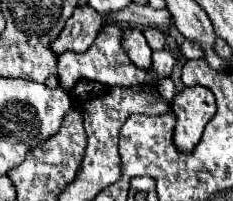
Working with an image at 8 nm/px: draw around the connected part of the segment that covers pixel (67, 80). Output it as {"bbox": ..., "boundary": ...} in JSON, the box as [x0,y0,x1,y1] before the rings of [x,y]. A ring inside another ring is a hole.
{"bbox":[57,23,204,90],"boundary":[[[107,23],[101,30],[101,34],[97,36],[97,40],[93,42],[93,46],[83,52],[65,52],[59,56],[57,60],[57,78],[59,84],[65,90],[71,90],[79,80],[87,78],[87,80],[95,80],[95,82],[105,82],[109,86],[137,86],[137,84],[149,84],[153,78],[167,78],[173,70],[173,64],[177,58],[185,57],[188,59],[204,58],[204,51],[202,47],[193,40],[186,39],[180,45],[177,51],[167,51],[165,49],[153,51],[152,62],[153,66],[149,70],[141,70],[137,66],[133,66],[133,62],[129,60],[129,56],[125,54],[123,46],[121,46],[120,39],[122,38],[123,28],[119,24]]]}

